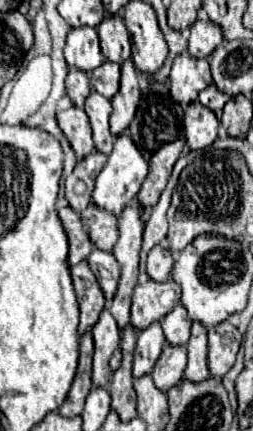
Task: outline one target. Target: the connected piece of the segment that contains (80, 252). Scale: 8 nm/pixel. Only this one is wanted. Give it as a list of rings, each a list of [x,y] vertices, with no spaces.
[[[69,206],[59,208],[59,218],[61,224],[65,228],[65,234],[69,238],[69,266],[79,264],[81,260],[85,260],[91,252],[93,252],[93,242],[89,240],[87,232],[81,226],[81,220],[77,216],[77,212],[73,212]]]

